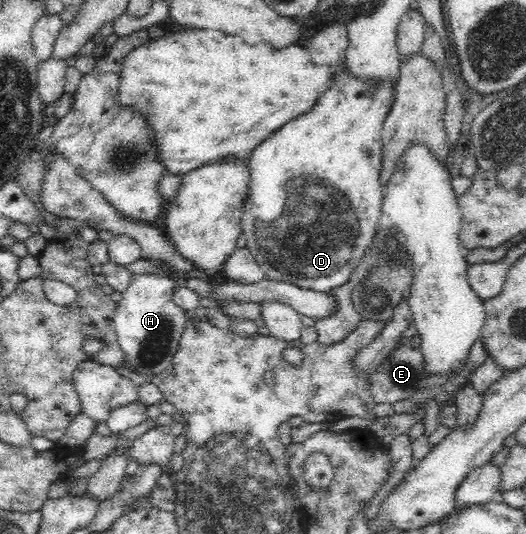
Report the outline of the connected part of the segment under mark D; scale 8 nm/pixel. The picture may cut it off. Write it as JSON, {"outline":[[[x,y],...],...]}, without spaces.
{"outline":[[[342,64],[336,68],[336,76],[334,76],[333,82],[340,84],[342,90],[330,88],[326,94],[322,94],[318,98],[318,104],[310,112],[306,112],[304,116],[296,118],[294,122],[282,126],[278,132],[274,132],[270,138],[266,138],[258,148],[252,151],[252,154],[246,160],[250,178],[247,188],[247,198],[245,199],[243,208],[244,211],[241,216],[241,234],[242,236],[246,236],[248,240],[245,248],[257,261],[266,279],[294,284],[305,290],[314,290],[327,295],[330,291],[344,286],[344,284],[347,284],[351,280],[351,275],[355,268],[358,267],[363,256],[368,252],[366,246],[371,244],[370,240],[373,239],[376,224],[380,220],[381,204],[385,194],[385,187],[381,184],[380,180],[382,150],[382,135],[380,132],[383,129],[384,118],[388,116],[394,100],[393,80],[384,79],[380,83],[365,83],[362,79],[357,79],[354,75],[350,74]]]}

